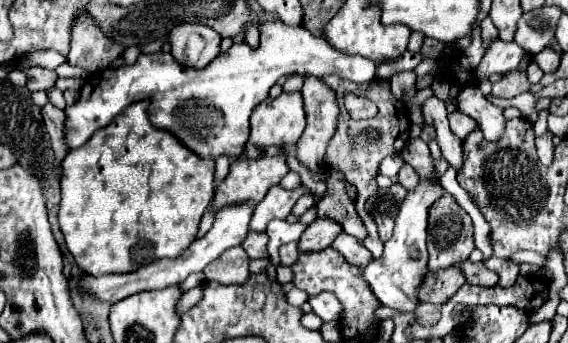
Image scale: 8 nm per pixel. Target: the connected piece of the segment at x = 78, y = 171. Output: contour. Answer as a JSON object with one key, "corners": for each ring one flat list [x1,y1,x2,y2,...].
{"corners":[[144,100,144,102,136,102,136,104,128,106,124,110,124,114,120,114,112,124,98,130,88,140,88,144,84,144,76,150,70,150,66,154,66,158,62,160,62,202,60,202,58,218,60,218,60,228,64,232,66,246,84,272,88,272,90,276,122,274,122,272,134,272,158,258,176,258,182,250,186,250,196,240,196,230,198,230,200,218,202,218,204,210,210,206,212,198,214,198,214,162,208,162,204,158,200,158,198,154,192,154,192,150,186,150,186,146,182,142,178,142,178,138,172,138,172,134,168,134,168,130,160,130,160,128,152,126,152,122,148,118,148,100]]}

